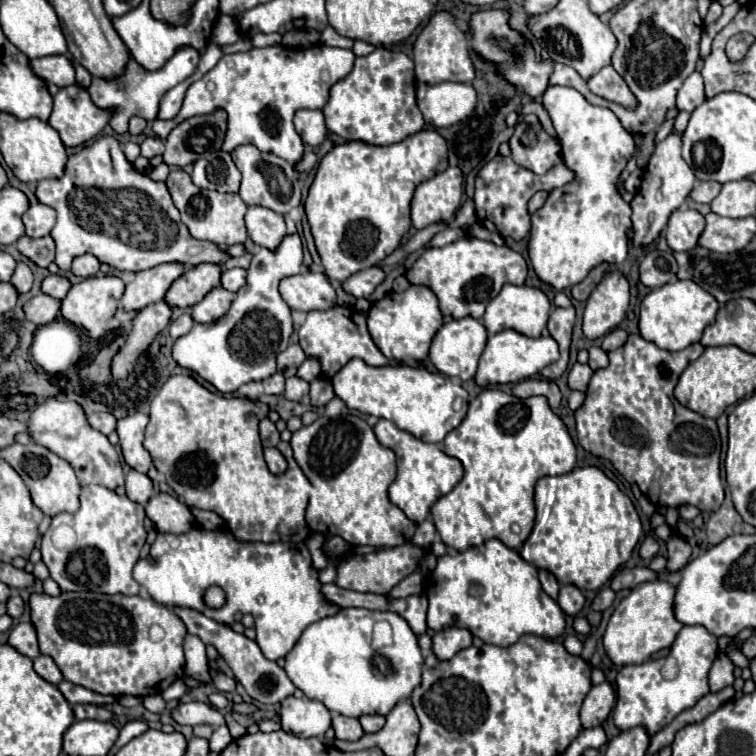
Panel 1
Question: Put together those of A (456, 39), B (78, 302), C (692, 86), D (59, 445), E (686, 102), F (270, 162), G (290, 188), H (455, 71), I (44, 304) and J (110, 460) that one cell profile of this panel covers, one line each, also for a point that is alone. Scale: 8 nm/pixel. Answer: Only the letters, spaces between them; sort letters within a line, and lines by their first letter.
A H
B
C E
D J
F G
I

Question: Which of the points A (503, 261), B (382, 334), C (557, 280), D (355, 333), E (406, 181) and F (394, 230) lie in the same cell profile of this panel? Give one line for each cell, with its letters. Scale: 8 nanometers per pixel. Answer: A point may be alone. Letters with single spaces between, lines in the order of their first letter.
A
B
C
D
E F

